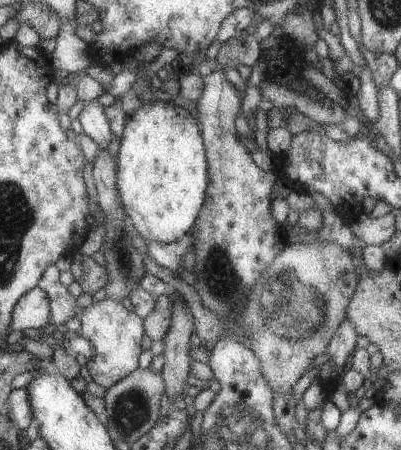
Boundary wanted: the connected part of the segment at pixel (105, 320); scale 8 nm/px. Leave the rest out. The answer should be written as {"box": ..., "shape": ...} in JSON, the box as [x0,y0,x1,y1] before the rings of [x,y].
{"box":[77,296,144,388],"shape":[[[105,296],[79,311],[78,319],[80,329],[77,334],[93,346],[93,356],[89,360],[81,360],[93,382],[107,388],[138,368],[137,362],[141,354],[139,340],[143,338],[144,332],[142,319],[133,311],[128,311],[121,302]]]}

